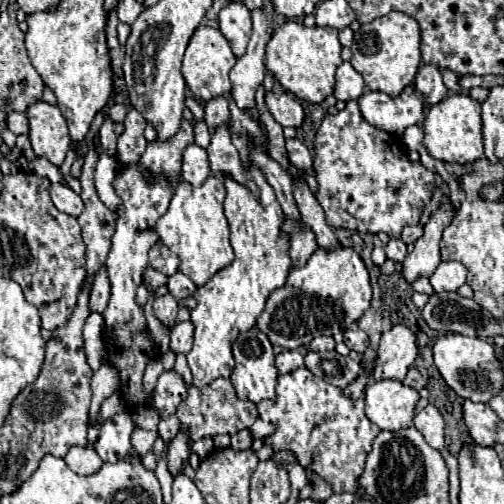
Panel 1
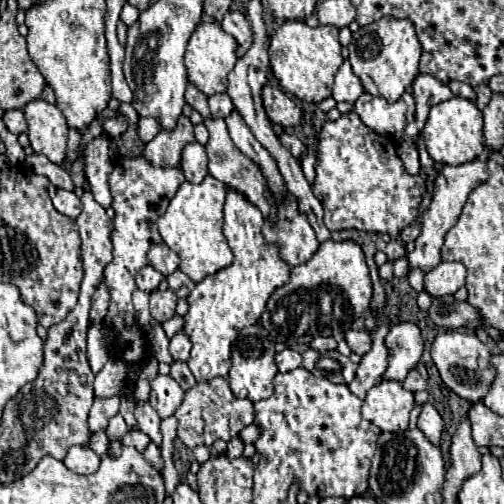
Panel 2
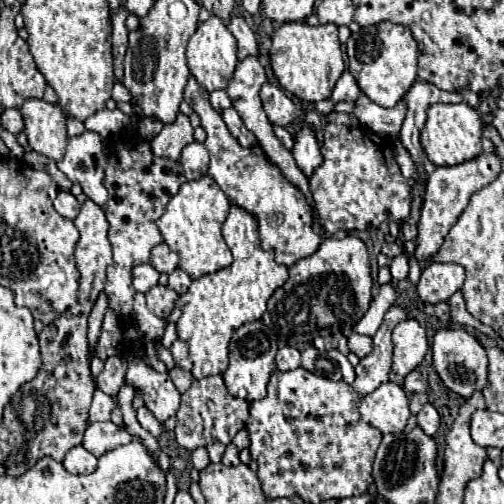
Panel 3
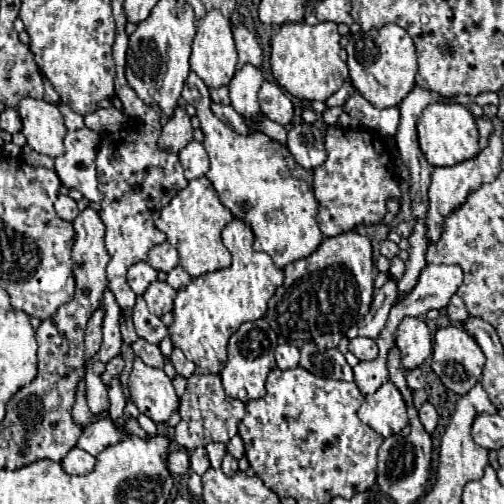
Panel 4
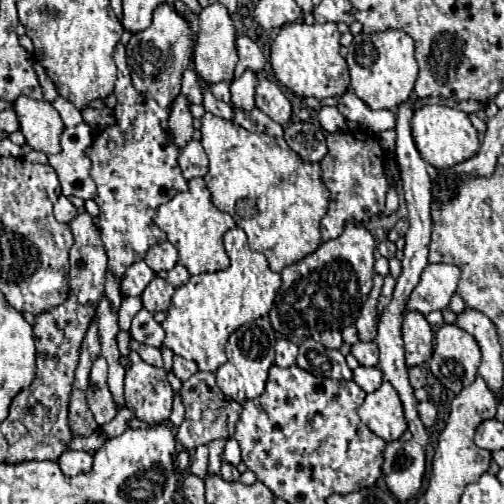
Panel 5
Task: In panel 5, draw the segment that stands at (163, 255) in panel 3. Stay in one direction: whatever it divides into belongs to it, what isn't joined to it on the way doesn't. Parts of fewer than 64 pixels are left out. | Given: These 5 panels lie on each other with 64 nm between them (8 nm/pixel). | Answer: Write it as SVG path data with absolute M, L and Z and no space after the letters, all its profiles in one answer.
M162 242L162 244L156 244L148 250L144 262L154 270L154 272L160 272L160 270L172 270L178 262L178 250L170 244L170 242Z

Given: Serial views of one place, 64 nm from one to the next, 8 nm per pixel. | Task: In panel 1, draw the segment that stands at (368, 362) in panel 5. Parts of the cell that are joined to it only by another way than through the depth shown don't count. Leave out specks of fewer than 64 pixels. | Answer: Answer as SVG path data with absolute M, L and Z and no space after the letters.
M344 330L344 344L350 350L356 350L362 354L368 348L368 336L362 330Z

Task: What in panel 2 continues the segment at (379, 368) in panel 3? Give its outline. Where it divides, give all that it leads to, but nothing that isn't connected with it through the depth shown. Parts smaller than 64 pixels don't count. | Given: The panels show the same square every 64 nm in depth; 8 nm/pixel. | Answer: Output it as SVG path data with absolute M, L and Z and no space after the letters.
M382 324L378 328L378 332L376 332L372 350L362 358L362 362L358 366L358 372L356 372L356 377L348 384L350 392L356 394L360 400L366 396L366 392L374 384L378 384L382 380L384 368L388 366L388 350L384 348L386 332L388 332L388 328L386 328L386 324Z

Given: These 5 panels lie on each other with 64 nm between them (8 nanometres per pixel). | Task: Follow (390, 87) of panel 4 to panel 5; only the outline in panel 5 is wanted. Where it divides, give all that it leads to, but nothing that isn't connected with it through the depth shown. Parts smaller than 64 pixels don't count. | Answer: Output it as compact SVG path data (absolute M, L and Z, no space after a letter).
M388 28L384 32L374 32L374 34L366 32L356 34L352 44L348 46L346 62L350 68L352 90L372 110L382 110L382 108L396 110L414 90L418 74L418 64L414 60L414 42L402 30Z

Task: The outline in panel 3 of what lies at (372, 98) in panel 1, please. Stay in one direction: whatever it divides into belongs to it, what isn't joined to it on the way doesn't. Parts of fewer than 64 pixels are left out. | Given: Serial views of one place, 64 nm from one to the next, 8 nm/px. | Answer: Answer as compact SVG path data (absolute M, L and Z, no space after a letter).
M360 94L356 100L354 116L362 122L362 126L370 128L372 132L396 138L406 116L406 102L400 100L394 108L382 108L376 102L372 102L366 94Z

